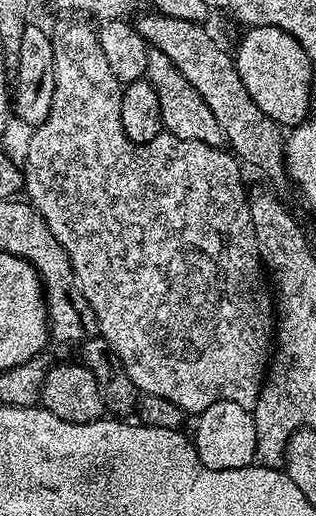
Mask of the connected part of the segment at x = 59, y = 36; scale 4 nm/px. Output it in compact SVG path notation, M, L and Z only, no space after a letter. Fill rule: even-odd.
M75 17L68 19L71 19L68 23L59 23L49 31L53 45L53 105L49 105L49 117L32 130L35 132L27 143L27 156L21 159L26 202L41 213L45 225L49 225L49 233L53 233L53 237L61 241L65 253L69 253L77 285L97 317L99 335L113 345L113 353L121 357L125 373L129 373L133 385L143 395L165 397L184 413L200 413L219 401L233 401L245 408L254 408L273 350L277 315L273 310L273 291L265 278L263 262L259 260L257 237L253 237L253 221L247 204L249 191L243 188L243 175L239 172L241 164L230 150L205 145L201 141L185 141L176 135L164 133L148 143L129 141L125 125L121 125L124 84L119 83L117 77L113 77L113 69L109 69L109 60L101 50L99 32L90 22Z

